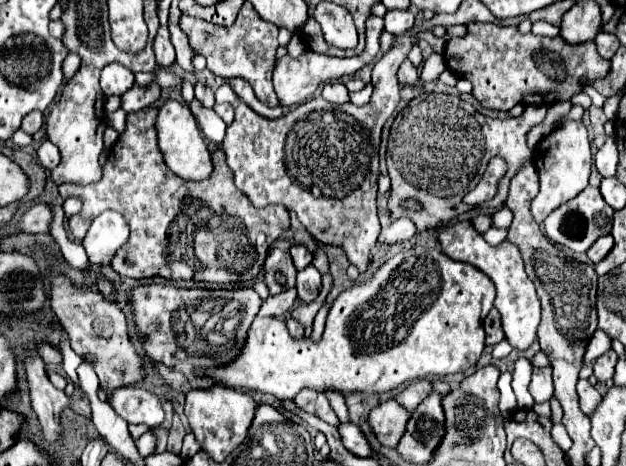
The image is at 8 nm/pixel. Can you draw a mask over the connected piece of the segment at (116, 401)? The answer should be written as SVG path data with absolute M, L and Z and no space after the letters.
M120 387L110 395L108 403L128 423L144 423L154 429L164 421L160 399L154 393L140 387Z

